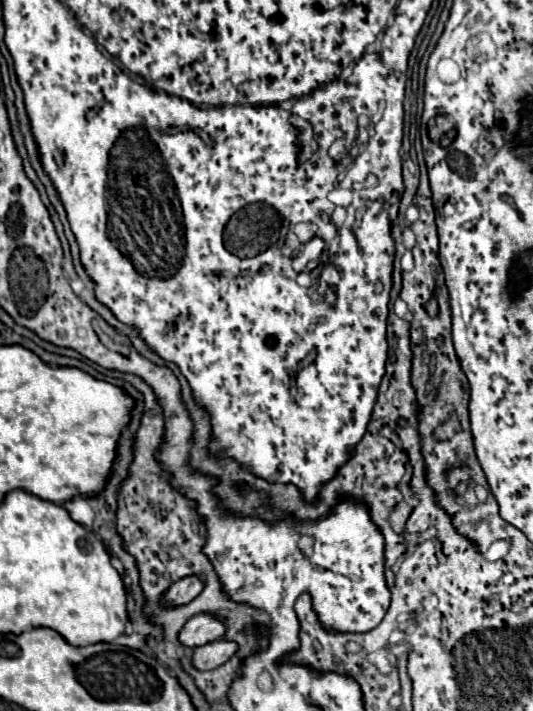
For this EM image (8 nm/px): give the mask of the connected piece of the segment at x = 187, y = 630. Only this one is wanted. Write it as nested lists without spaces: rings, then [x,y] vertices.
[[[194,615],[188,619],[188,623],[178,633],[178,639],[184,647],[200,647],[210,641],[222,639],[224,625],[218,619],[212,619],[212,615]]]

